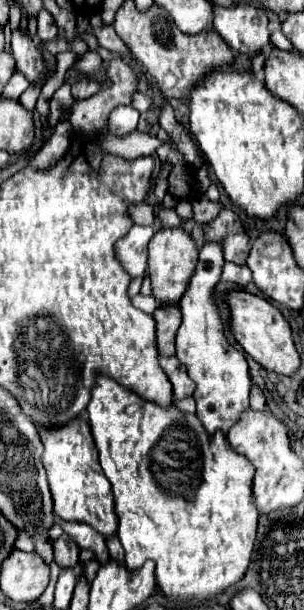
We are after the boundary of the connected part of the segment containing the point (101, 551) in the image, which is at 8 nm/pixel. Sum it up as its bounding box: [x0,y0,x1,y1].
[54,516,110,564]

